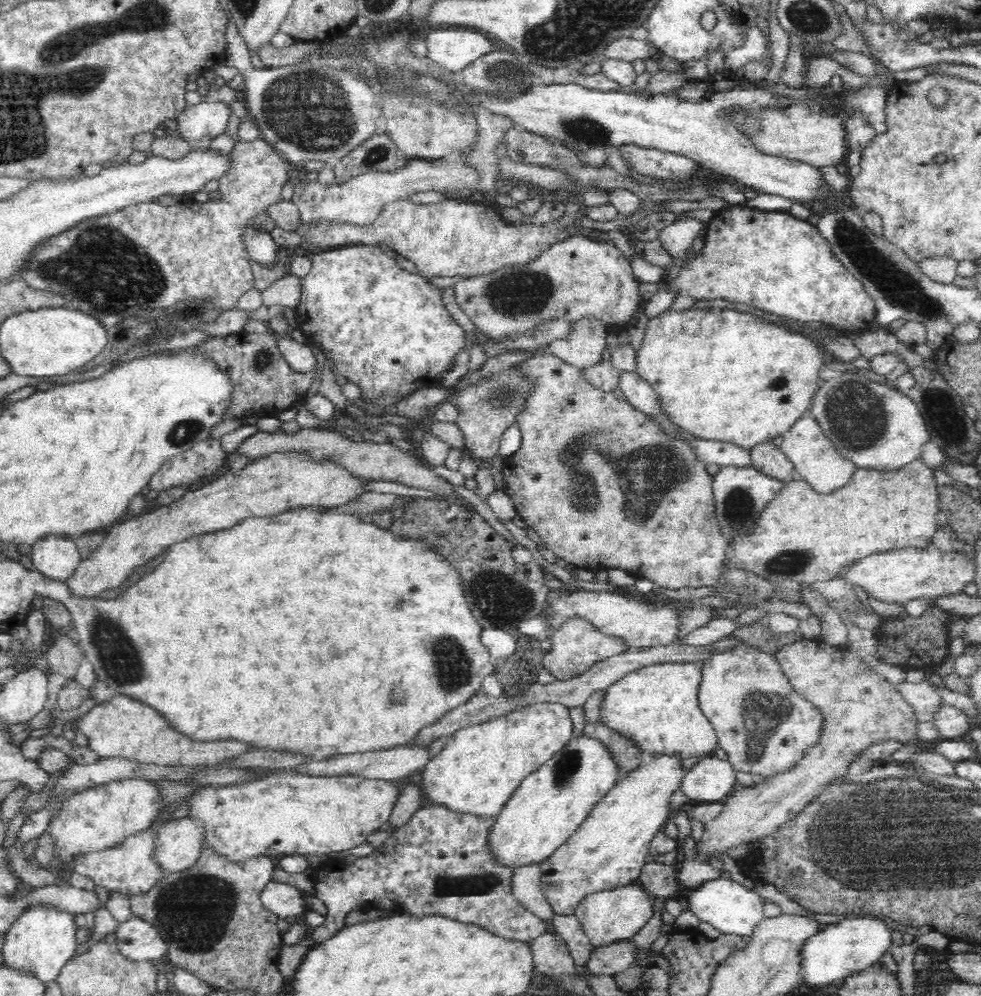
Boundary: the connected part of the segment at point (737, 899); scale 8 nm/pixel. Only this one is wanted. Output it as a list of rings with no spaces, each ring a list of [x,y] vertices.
[[[722,877],[706,880],[688,896],[688,910],[700,921],[712,924],[721,934],[751,936],[758,924],[766,918],[763,914],[764,905],[765,900],[754,889]]]

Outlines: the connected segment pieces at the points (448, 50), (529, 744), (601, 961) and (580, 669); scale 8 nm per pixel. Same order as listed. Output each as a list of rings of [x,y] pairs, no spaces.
[[[434,30],[427,34],[426,56],[446,72],[458,74],[477,58],[497,50],[494,40],[474,30]]]
[[[544,702],[524,706],[486,722],[457,730],[446,739],[443,749],[422,769],[419,785],[426,803],[446,805],[451,811],[496,817],[520,783],[539,766],[549,761],[572,738],[572,719],[568,708]]]
[[[630,939],[596,947],[588,959],[589,972],[606,976],[624,972],[633,966],[638,950]]]
[[[578,615],[566,619],[550,636],[553,647],[544,655],[541,664],[558,680],[570,680],[582,676],[598,662],[605,661],[606,658],[618,657],[618,654],[624,654],[630,649],[622,637],[604,633],[598,627],[594,627],[588,619]]]

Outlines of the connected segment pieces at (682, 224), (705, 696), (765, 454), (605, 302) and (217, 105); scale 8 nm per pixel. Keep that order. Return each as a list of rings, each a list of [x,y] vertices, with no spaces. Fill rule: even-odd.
[[[692,218],[674,221],[658,234],[657,239],[673,257],[681,258],[685,256],[692,242],[696,240],[696,236],[700,234],[703,224],[702,221]]]
[[[746,644],[714,653],[702,664],[701,686],[698,686],[700,710],[709,718],[730,764],[740,772],[769,777],[790,770],[803,752],[817,743],[825,718],[819,710],[794,690],[774,655]]]
[[[777,441],[764,442],[750,450],[751,466],[762,474],[788,482],[795,470],[792,462],[779,450]]]
[[[572,234],[562,242],[550,246],[541,257],[525,266],[504,266],[490,274],[460,280],[454,287],[454,296],[460,308],[469,316],[485,339],[494,342],[517,339],[526,331],[537,328],[550,319],[573,323],[582,317],[598,317],[606,324],[624,326],[630,324],[633,314],[640,312],[644,304],[639,293],[640,282],[634,276],[628,259],[608,241],[596,241]]]
[[[202,101],[186,107],[182,114],[175,118],[177,131],[186,142],[190,143],[196,140],[212,140],[226,133],[232,114],[228,105],[228,102]]]

